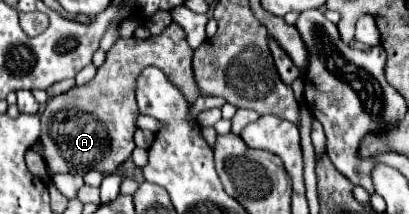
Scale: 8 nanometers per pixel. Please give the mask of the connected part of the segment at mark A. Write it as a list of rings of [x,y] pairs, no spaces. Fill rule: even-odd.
[[[172,22],[162,34],[146,40],[118,38],[106,52],[106,62],[98,68],[92,82],[74,86],[72,90],[48,100],[40,114],[42,130],[40,142],[44,148],[44,160],[52,172],[76,172],[86,174],[98,170],[102,174],[114,174],[134,150],[134,132],[138,130],[136,110],[136,78],[146,66],[160,68],[168,80],[184,94],[186,102],[194,104],[198,88],[192,76],[192,48],[186,42],[186,32],[180,24]]]

